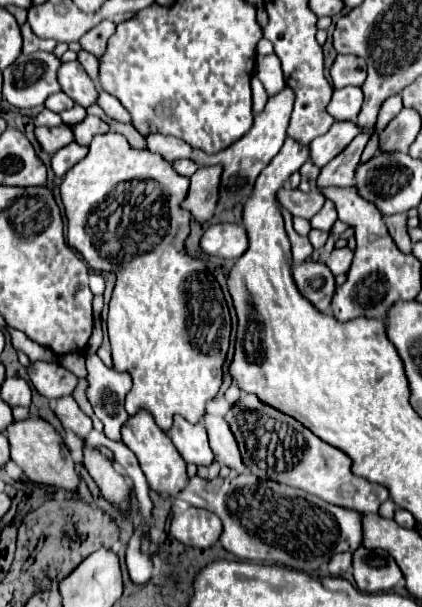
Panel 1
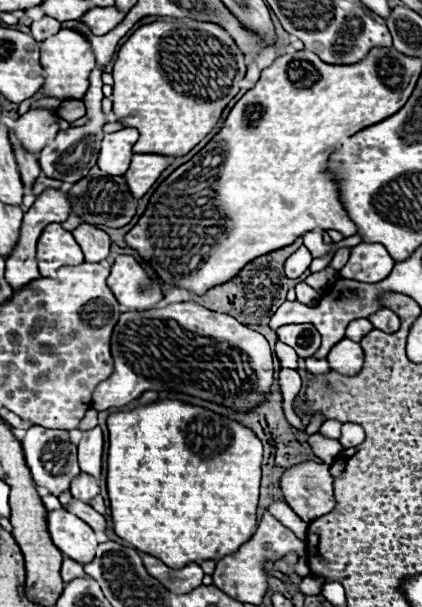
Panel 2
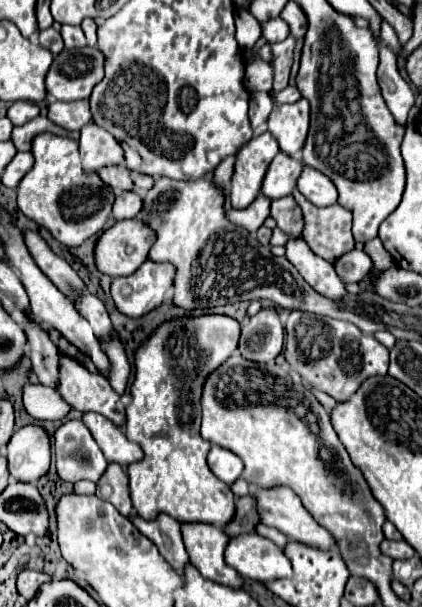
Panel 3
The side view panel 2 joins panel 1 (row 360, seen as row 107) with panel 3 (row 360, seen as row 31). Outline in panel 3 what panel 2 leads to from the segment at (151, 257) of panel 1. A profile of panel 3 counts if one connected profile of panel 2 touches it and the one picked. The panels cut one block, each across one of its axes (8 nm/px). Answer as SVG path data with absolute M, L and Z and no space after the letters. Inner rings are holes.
M210 314L210 316L198 316L198 318L176 318L176 320L170 320L170 322L164 322L154 334L152 338L142 346L138 348L136 352L136 380L132 384L132 404L126 408L126 436L130 442L136 442L140 444L142 452L144 452L144 460L142 462L136 462L128 468L128 478L130 478L130 496L132 496L132 504L134 504L134 510L138 516L142 516L144 520L156 520L160 514L168 514L172 516L174 520L178 520L180 524L196 524L196 522L202 522L202 524L214 524L214 526L220 526L224 528L236 514L236 498L230 490L228 484L224 484L220 478L216 478L208 464L206 464L206 456L210 452L210 442L202 440L200 436L200 386L204 384L204 378L216 368L220 366L234 350L236 350L236 342L238 342L238 336L240 336L240 324L234 320L234 318L228 318L228 316L220 316L220 314Z

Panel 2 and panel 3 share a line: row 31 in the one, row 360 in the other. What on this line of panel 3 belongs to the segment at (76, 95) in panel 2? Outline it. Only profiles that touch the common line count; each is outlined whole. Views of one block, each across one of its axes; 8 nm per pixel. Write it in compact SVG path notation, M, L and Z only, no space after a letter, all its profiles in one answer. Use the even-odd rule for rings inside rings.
M60 356L60 396L80 412L98 412L116 426L126 422L126 406L106 378L90 374L76 360Z

